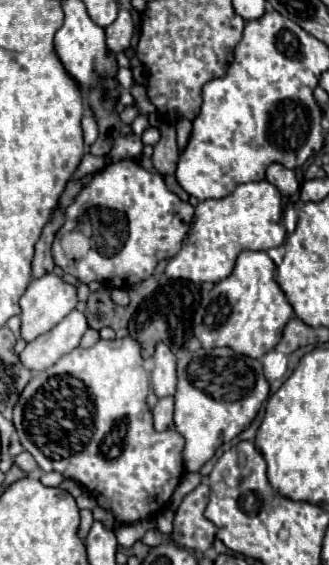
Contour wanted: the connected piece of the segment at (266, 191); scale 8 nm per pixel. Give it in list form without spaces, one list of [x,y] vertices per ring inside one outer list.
[[[268,181],[244,183],[244,185],[238,185],[236,191],[224,199],[200,201],[195,207],[194,221],[188,231],[188,237],[184,239],[180,253],[168,261],[166,275],[170,279],[188,279],[194,283],[204,283],[204,281],[218,283],[230,275],[240,251],[244,251],[244,249],[268,251],[268,249],[284,243],[286,229],[284,229],[284,225],[280,225],[280,219],[282,219],[282,195]]]

